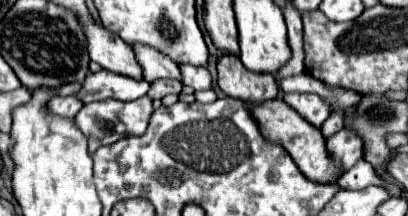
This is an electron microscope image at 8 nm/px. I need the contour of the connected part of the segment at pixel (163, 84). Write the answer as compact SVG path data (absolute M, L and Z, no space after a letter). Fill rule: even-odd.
M156 79L156 81L150 83L148 97L150 99L162 99L168 93L178 95L180 91L182 91L182 83L180 81L176 81L176 79Z

